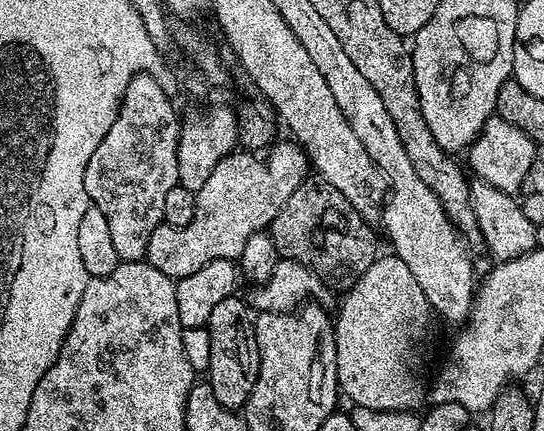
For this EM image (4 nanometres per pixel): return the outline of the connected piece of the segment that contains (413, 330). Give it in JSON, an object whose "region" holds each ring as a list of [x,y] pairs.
{"region":[[[392,254],[378,255],[377,261],[371,266],[367,266],[367,274],[363,274],[363,278],[359,278],[359,282],[355,282],[355,286],[348,289],[344,293],[345,296],[341,300],[341,309],[335,312],[335,331],[337,333],[337,387],[350,400],[350,405],[358,408],[366,408],[367,410],[375,410],[376,412],[413,412],[417,410],[424,400],[427,400],[427,380],[417,373],[417,351],[421,348],[421,343],[425,340],[425,335],[429,332],[429,316],[431,317],[431,309],[427,298],[423,294],[422,287],[419,282],[415,282],[415,274],[411,274],[410,268],[405,265],[399,257]]]}

